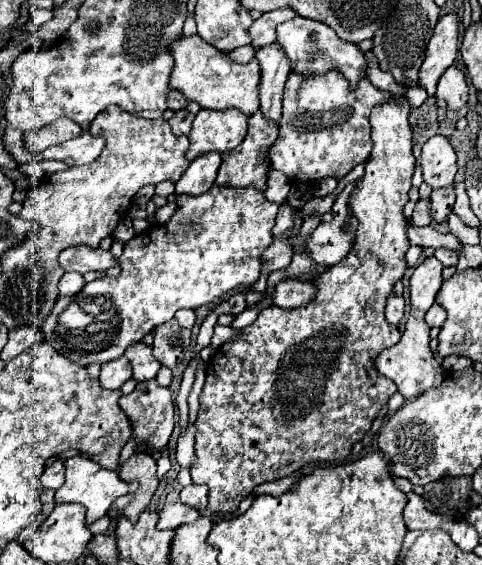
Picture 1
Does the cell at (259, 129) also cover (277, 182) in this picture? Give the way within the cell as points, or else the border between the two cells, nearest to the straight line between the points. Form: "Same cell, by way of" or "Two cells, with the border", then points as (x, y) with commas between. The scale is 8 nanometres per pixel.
Two cells, with the border (262, 191), (264, 191), (264, 188), (266, 188), (266, 184), (268, 181), (267, 163), (265, 163), (265, 153), (268, 152)

